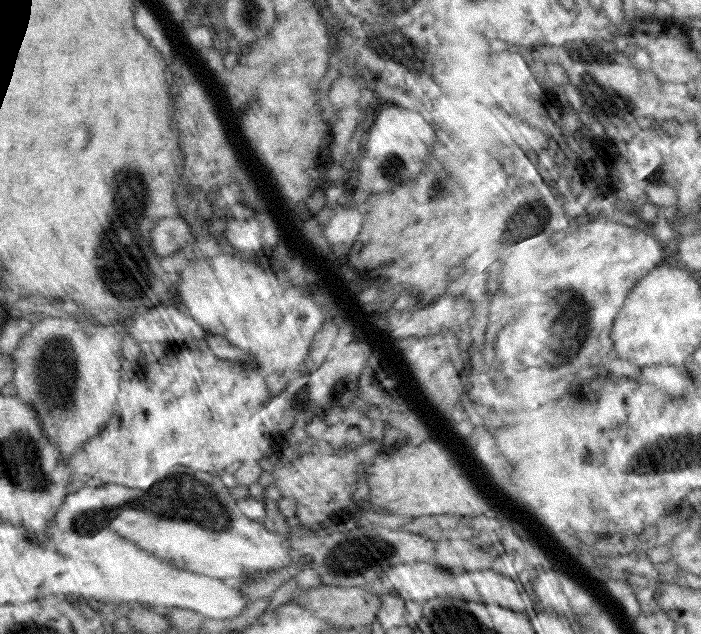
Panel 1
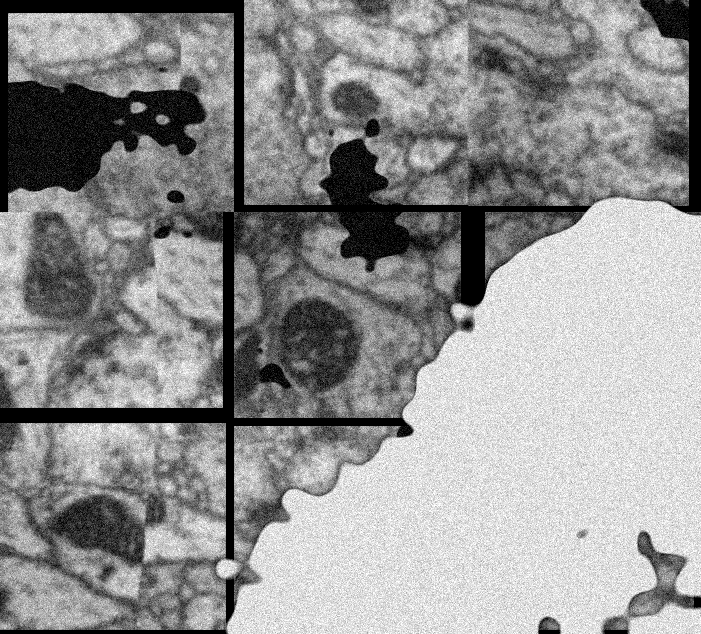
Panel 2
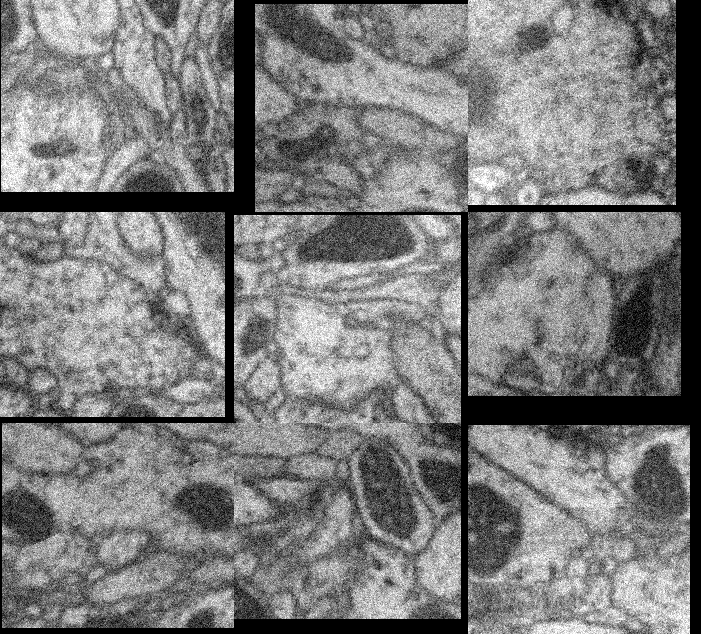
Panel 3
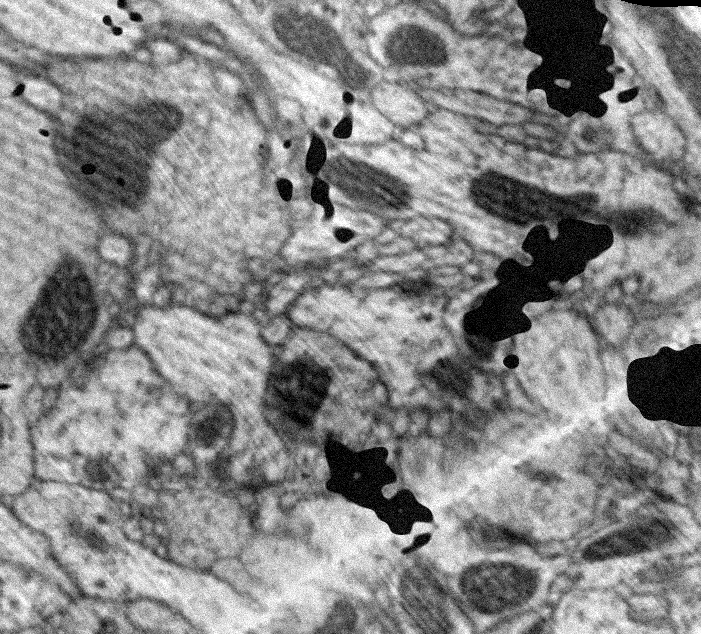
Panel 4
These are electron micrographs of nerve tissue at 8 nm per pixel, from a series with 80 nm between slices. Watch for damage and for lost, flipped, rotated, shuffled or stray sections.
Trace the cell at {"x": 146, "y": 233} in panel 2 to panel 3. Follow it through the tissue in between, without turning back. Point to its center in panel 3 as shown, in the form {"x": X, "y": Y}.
{"x": 492, "y": 176}

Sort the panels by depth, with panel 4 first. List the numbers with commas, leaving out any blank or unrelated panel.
4, 3, 2, 1

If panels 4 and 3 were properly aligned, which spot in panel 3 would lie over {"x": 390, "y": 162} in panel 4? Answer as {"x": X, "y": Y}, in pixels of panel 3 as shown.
{"x": 63, "y": 494}

